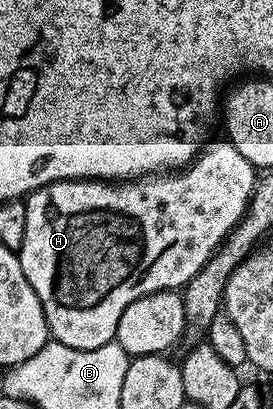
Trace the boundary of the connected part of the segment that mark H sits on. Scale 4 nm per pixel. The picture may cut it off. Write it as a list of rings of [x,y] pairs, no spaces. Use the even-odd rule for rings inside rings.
[[[208,142],[192,163],[174,173],[141,175],[138,179],[126,181],[62,179],[56,183],[50,183],[47,187],[39,187],[26,196],[25,241],[21,241],[21,249],[17,254],[21,269],[25,273],[25,281],[29,281],[29,285],[33,285],[33,293],[37,293],[37,301],[41,301],[47,330],[54,342],[69,345],[69,349],[101,349],[101,345],[114,340],[117,325],[121,321],[121,313],[125,313],[125,309],[129,309],[129,305],[133,305],[133,301],[158,291],[183,289],[191,278],[201,272],[202,267],[213,257],[215,250],[227,240],[228,235],[235,230],[236,225],[243,220],[243,215],[247,212],[247,206],[255,192],[257,168],[249,161],[245,161],[245,157],[241,157],[241,153],[237,153],[237,149],[233,149],[231,143],[215,142]]]

